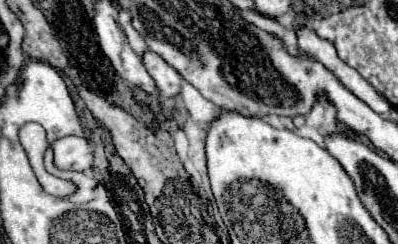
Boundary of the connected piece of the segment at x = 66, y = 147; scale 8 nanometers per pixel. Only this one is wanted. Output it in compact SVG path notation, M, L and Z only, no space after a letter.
M63 137L53 143L53 163L57 169L87 173L93 165L91 145L85 137Z

